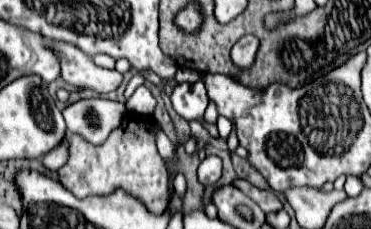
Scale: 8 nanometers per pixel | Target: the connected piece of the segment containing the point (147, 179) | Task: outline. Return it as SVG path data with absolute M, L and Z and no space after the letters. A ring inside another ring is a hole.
M127 113L121 125L103 145L91 145L81 135L69 135L69 161L59 169L59 181L77 197L105 195L121 187L145 201L147 209L161 213L169 203L169 175L155 147L155 133L161 127L153 117Z

